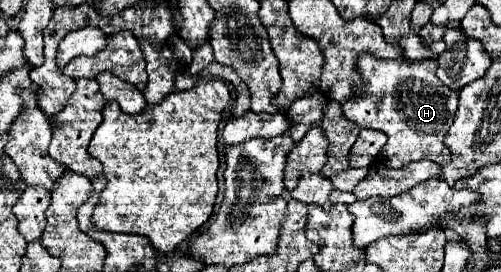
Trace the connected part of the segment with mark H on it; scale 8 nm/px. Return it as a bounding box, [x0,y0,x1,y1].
[343,54,459,168]

